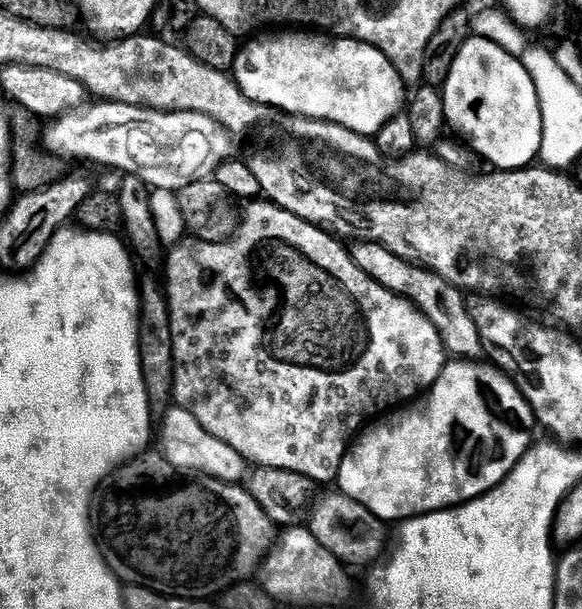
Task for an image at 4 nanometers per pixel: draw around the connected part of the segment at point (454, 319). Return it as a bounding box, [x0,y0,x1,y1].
[351,241,483,361]

